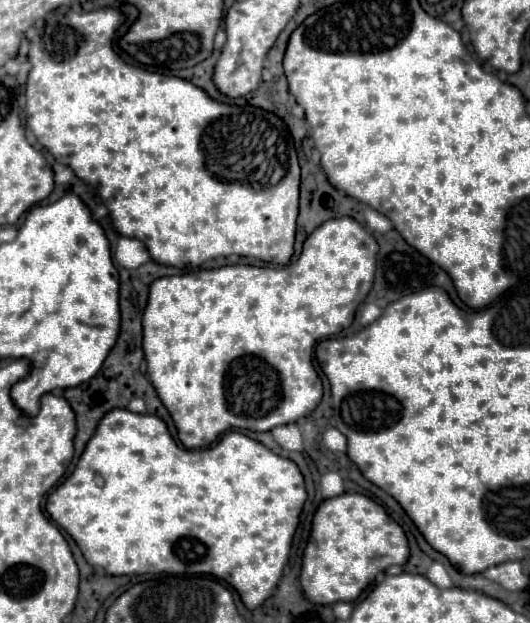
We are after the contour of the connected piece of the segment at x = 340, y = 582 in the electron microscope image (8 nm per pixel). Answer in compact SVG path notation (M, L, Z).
M343 493L319 505L311 537L305 547L301 585L311 603L333 605L337 601L355 601L373 583L379 571L391 565L405 565L409 543L405 531L371 497L361 493Z

